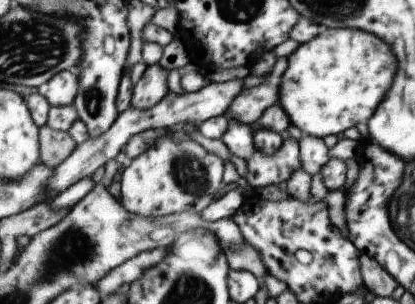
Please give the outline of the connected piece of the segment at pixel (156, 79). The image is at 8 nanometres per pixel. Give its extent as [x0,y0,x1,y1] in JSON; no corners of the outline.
[130,64,171,110]

